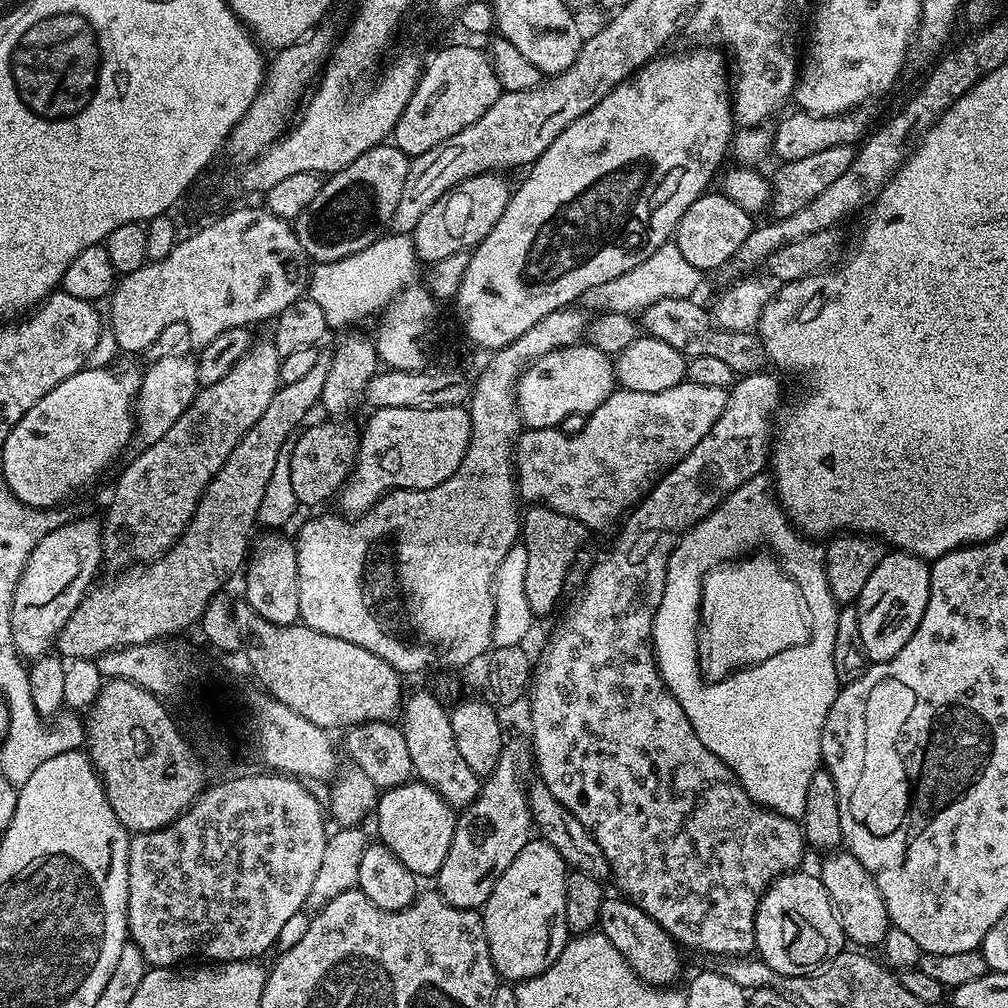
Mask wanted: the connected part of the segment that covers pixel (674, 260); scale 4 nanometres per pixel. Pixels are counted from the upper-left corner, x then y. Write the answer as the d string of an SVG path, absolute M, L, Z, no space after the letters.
M674 242L663 244L646 261L639 263L626 274L618 274L618 278L610 278L610 282L602 282L602 286L594 286L582 298L585 309L593 310L601 304L604 312L618 314L640 314L645 308L654 306L654 302L662 302L664 298L692 298L700 288L702 273L691 266L683 257Z

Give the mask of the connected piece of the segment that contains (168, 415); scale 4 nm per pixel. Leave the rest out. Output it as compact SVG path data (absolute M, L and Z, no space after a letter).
M160 356L140 377L140 389L134 405L134 440L144 448L154 446L194 402L202 385L198 382L196 361L188 356Z

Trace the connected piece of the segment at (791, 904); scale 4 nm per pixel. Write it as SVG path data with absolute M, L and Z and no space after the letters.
M805 870L786 872L764 891L756 908L755 951L779 976L807 976L833 960L845 947L840 919L828 901L819 875Z

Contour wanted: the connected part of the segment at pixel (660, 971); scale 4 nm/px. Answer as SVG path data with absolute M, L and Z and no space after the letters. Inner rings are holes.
M619 894L609 895L602 902L598 928L606 938L610 938L610 942L614 942L618 954L626 958L628 965L647 984L672 986L677 983L676 979L680 976L681 949L672 935L662 926L658 926L658 922L654 922L654 918L650 918L650 914L642 911L637 904Z

